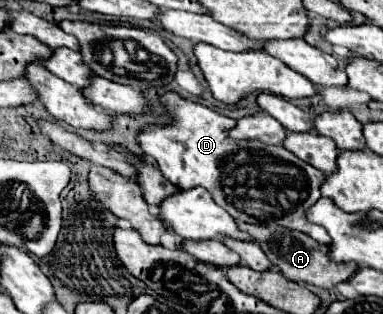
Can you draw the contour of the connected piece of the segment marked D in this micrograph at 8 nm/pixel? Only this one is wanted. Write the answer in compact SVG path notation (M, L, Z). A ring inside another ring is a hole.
M175 92L165 94L161 100L169 110L171 122L167 126L145 128L139 134L139 144L141 144L145 154L153 156L159 162L161 174L173 186L177 186L181 190L195 188L195 186L207 188L207 192L211 192L213 200L221 208L231 212L231 216L239 222L259 224L259 226L283 226L283 228L289 228L289 230L305 232L307 236L315 238L317 242L331 244L331 236L327 234L327 230L323 230L317 224L311 224L305 218L309 204L315 204L319 200L319 186L327 178L323 172L319 172L311 164L303 162L293 152L285 150L283 146L269 146L269 144L263 144L263 142L257 142L257 140L231 140L229 130L235 128L235 120L231 120L231 118L227 118L227 116L223 116L223 114L219 114L219 112L207 108L207 106L189 102Z

